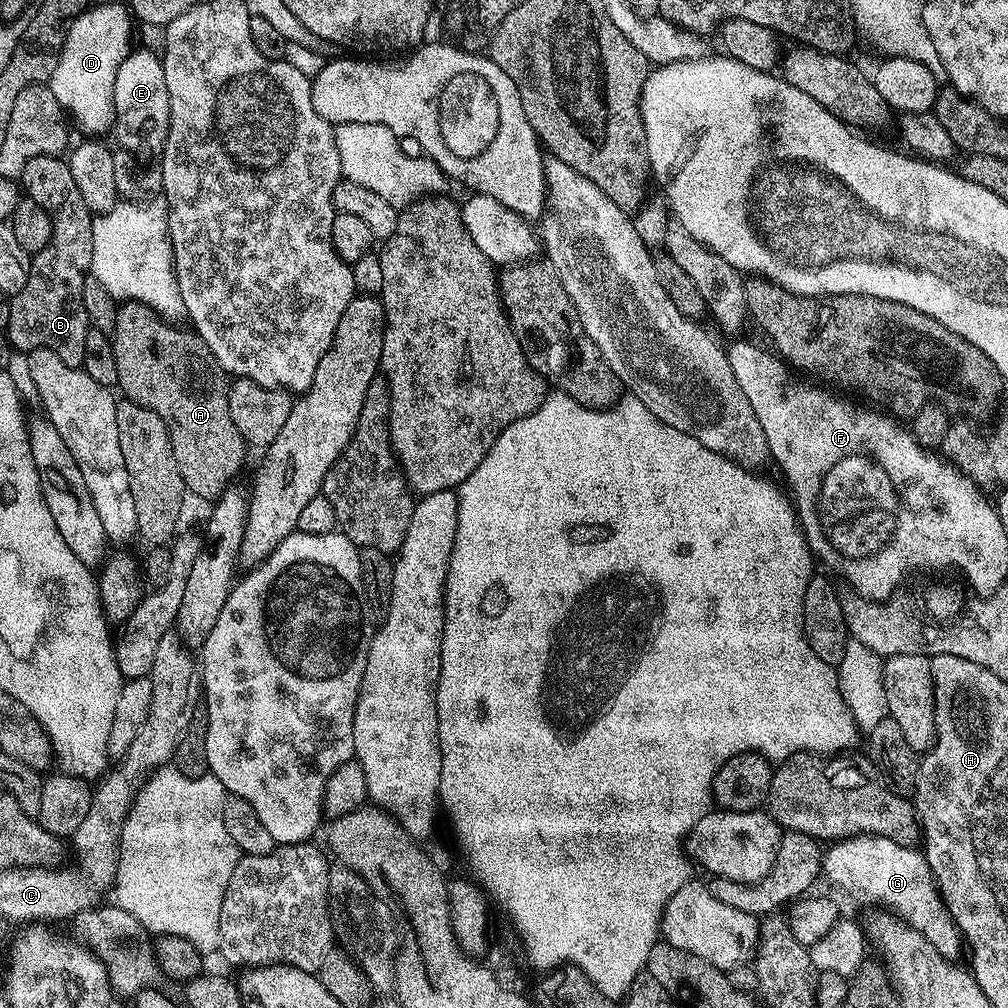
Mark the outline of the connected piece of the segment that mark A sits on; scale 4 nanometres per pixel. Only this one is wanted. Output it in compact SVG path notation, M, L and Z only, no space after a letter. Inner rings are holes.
M138 300L123 301L116 309L116 317L114 318L114 330L110 333L112 345L114 346L114 358L118 362L118 388L124 391L123 395L129 400L133 400L135 404L146 406L150 410L154 410L154 414L158 414L162 418L162 422L166 422L166 430L170 434L170 446L174 450L174 462L178 462L178 474L182 474L182 482L185 489L189 493L192 492L196 496L201 496L207 502L215 501L216 497L221 496L235 480L236 474L240 467L244 464L244 451L246 445L242 434L238 434L238 426L234 426L234 422L230 422L230 402L228 401L228 385L230 383L229 373L224 371L224 367L218 362L218 358L214 358L214 354L210 350L210 346L206 346L206 342L191 327L179 328L181 325L176 322L169 322L163 316L160 316L150 306L143 304Z

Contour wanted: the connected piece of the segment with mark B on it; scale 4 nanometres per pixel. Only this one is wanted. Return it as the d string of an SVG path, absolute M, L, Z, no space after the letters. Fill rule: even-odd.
M60 156L30 158L30 162L26 162L26 166L20 171L18 180L27 199L38 202L38 206L42 206L42 210L46 210L50 214L52 238L46 247L34 253L30 266L30 278L26 278L26 286L17 296L11 297L10 322L6 333L8 342L15 351L22 353L33 352L39 348L54 350L54 354L58 354L58 358L62 358L62 362L78 368L84 362L86 334L90 327L86 306L82 302L82 286L84 277L92 266L94 213L88 209L86 201L82 199L78 185L74 182L74 174L70 174L67 159Z

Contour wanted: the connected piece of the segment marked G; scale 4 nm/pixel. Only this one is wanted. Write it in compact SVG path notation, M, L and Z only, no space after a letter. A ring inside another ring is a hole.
M851 836L849 840L833 843L829 848L832 849L829 852L827 849L822 856L825 881L828 879L834 887L841 888L846 895L864 904L893 908L901 916L897 917L907 927L918 930L918 934L922 934L938 954L950 961L957 959L960 948L962 952L962 937L934 885L923 851L898 846L898 842L890 842L890 838L881 836Z

